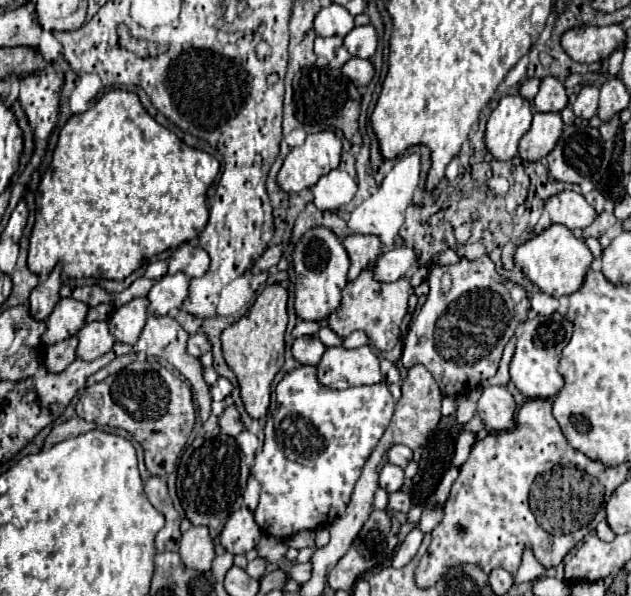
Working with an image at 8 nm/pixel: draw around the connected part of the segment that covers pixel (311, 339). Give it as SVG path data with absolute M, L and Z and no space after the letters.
M302 336L302 338L296 338L292 344L292 356L300 364L312 364L312 366L318 364L324 350L326 346L320 342L318 336Z

